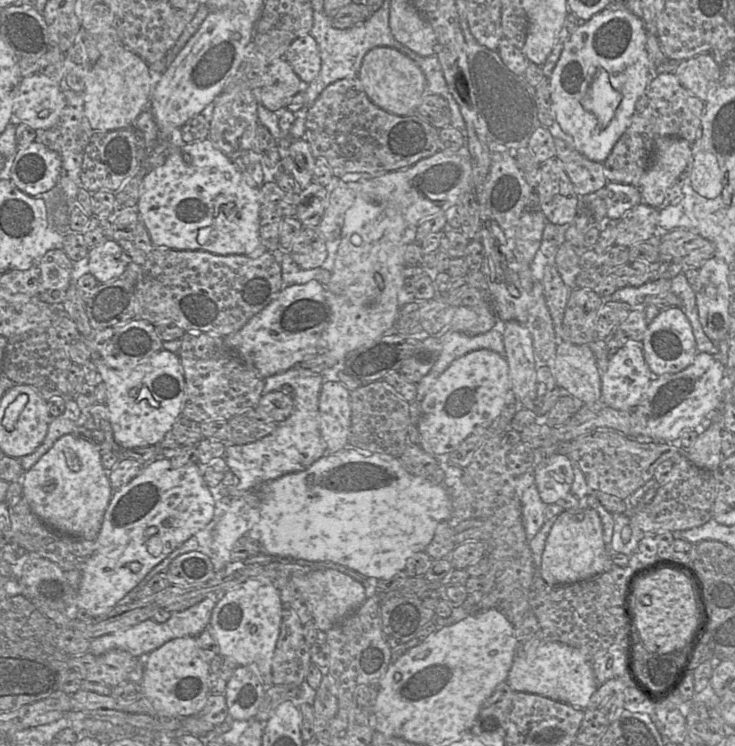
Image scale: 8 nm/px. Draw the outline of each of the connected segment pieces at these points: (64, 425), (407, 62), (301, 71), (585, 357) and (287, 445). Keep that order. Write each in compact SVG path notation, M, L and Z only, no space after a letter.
M74 401L67 402L65 411L51 419L43 442L33 453L19 458L24 471L28 471L53 446L57 439L75 431L80 412L81 410L77 409Z
M378 46L369 50L362 60L358 78L375 105L398 116L416 114L422 98L428 92L426 78L419 66L393 47Z
M311 33L296 37L287 48L284 58L304 84L310 83L320 72L320 51Z
M561 341L551 370L557 384L574 398L584 404L602 401L602 377L589 345Z
M294 366L286 371L265 378L263 393L280 391L284 384L292 386L294 409L283 422L278 423L272 433L242 445L226 444L224 459L227 467L238 479L239 492L252 492L283 474L302 471L327 453L319 430L319 396L323 384L319 373Z

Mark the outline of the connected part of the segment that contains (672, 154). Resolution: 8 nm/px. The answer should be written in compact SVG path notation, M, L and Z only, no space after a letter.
M662 137L656 140L649 167L643 174L639 190L642 201L654 208L661 208L665 203L666 192L674 180L686 170L691 155L691 145L679 137Z

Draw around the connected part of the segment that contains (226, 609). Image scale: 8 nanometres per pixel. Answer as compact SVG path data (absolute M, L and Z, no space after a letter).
M249 578L217 601L210 618L219 654L233 658L239 666L255 670L265 687L274 685L272 658L280 634L283 609L279 591L270 581Z

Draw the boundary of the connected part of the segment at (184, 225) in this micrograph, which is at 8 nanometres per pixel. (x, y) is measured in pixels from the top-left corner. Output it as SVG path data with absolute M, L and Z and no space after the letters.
M175 136L169 137L174 148L163 164L151 169L143 178L136 205L153 247L205 250L219 255L238 254L251 258L266 252L259 236L260 187L250 185L236 165L209 138L178 144Z

